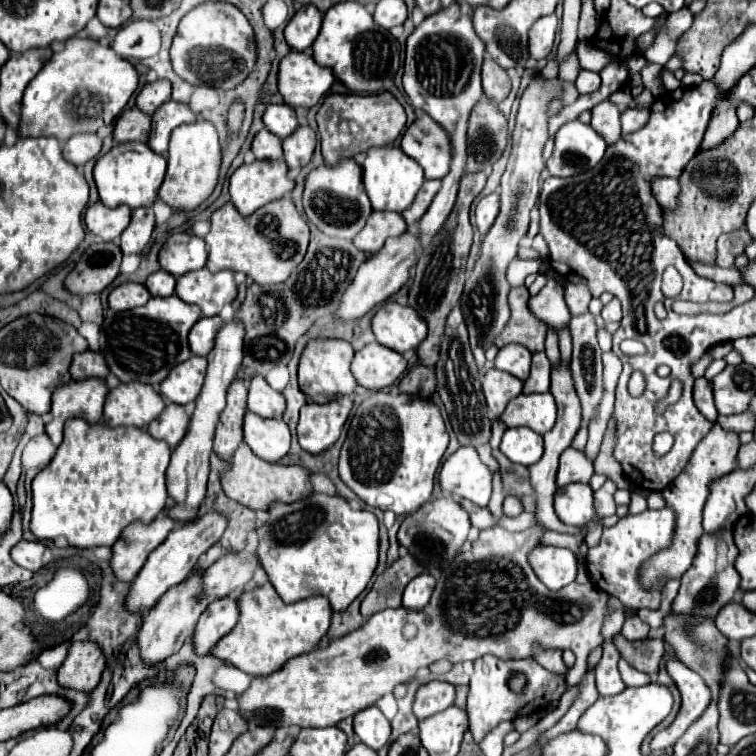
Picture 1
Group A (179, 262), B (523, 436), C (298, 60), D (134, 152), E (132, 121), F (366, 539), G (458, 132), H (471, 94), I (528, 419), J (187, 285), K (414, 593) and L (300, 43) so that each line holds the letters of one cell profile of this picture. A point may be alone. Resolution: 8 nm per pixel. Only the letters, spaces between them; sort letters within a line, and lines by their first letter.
A
B
C
D
E
F
G H
I
J
K
L

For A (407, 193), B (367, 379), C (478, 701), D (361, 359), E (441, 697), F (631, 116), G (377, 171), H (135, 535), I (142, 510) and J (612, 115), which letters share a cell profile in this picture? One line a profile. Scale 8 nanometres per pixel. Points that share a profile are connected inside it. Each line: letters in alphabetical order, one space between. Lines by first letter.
A G
B D
C
E
F
H
I
J

